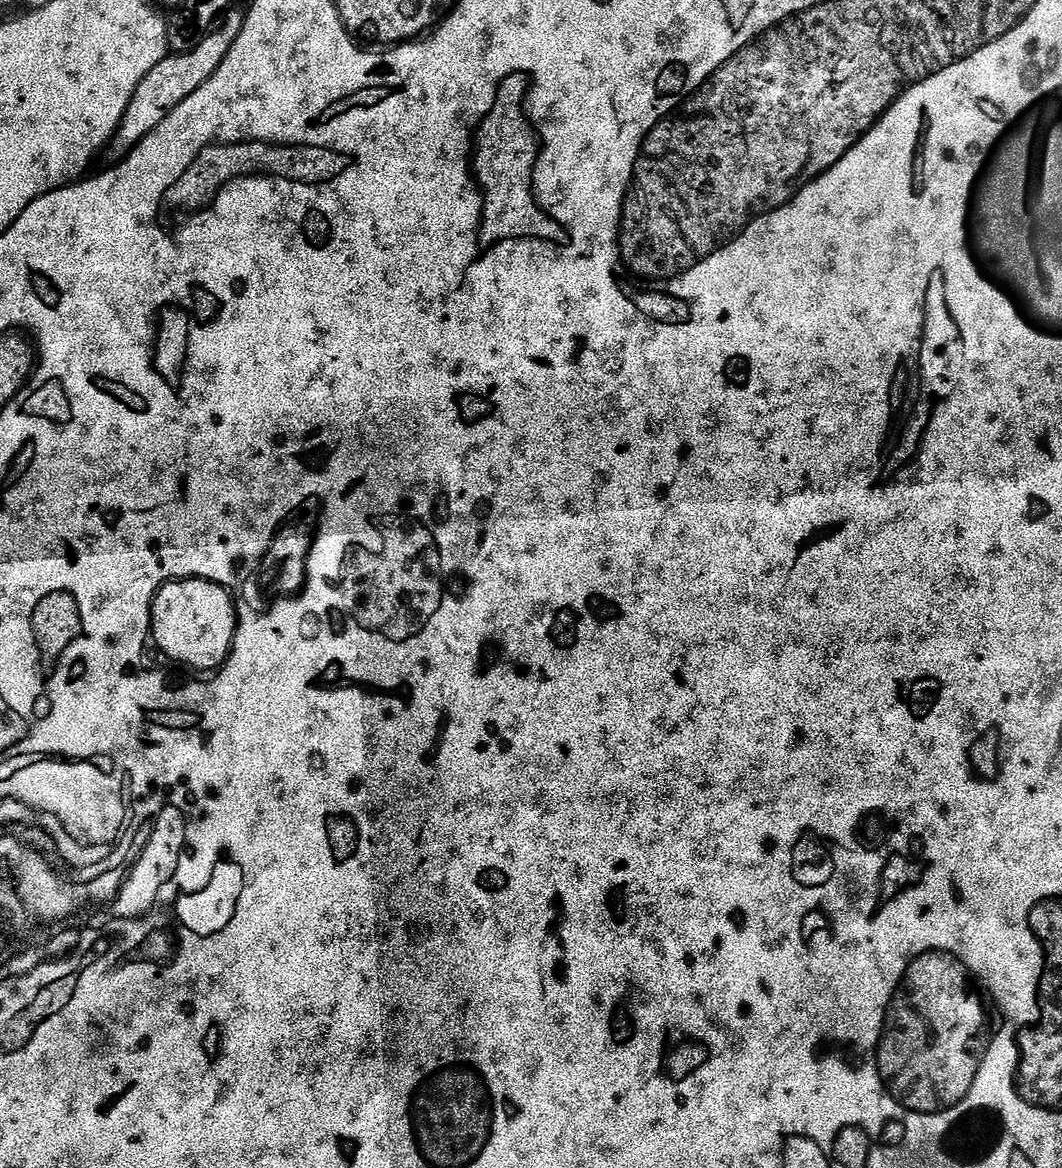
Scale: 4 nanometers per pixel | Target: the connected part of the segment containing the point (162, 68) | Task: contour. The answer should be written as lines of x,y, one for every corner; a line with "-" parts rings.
239,23
228,24
221,32
219,30
209,32
203,42
194,46
194,50
169,54
162,62
158,62
158,66
154,66
154,70
150,70
150,74
142,78
122,118
120,129
112,138
110,152
113,152
116,158
123,158
129,152
133,152
142,142
142,138
146,138
146,134
153,132
179,104
186,102
186,98
190,98
194,90
201,88
216,73
218,66
222,66
222,58
230,54
230,46
234,46
239,33

